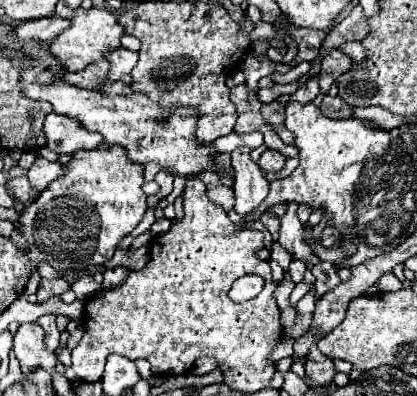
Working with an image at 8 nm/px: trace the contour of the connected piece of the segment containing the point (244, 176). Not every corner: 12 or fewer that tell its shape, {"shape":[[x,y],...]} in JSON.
{"shape":[[250,148],[234,150],[236,206],[246,216],[268,196],[268,180],[250,160]]}

